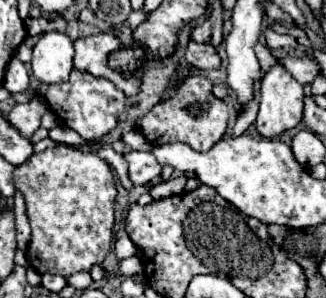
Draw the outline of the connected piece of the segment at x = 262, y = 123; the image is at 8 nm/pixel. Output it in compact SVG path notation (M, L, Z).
M280 65L270 67L262 77L260 111L256 117L256 131L262 137L278 137L302 121L302 85L288 75Z

